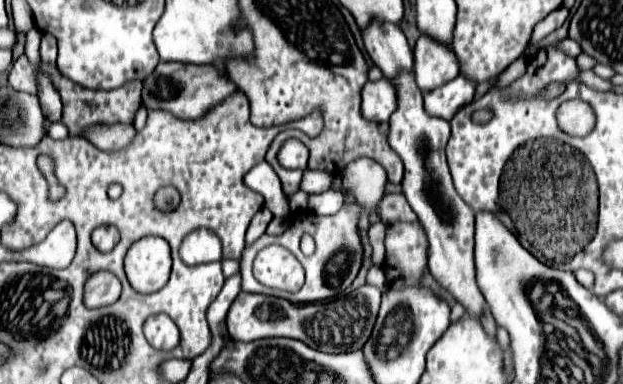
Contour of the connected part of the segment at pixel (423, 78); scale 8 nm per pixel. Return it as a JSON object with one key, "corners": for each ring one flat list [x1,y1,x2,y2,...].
{"corners":[[421,36,413,50,413,74,421,92,429,92,459,76,459,62,453,50]]}

